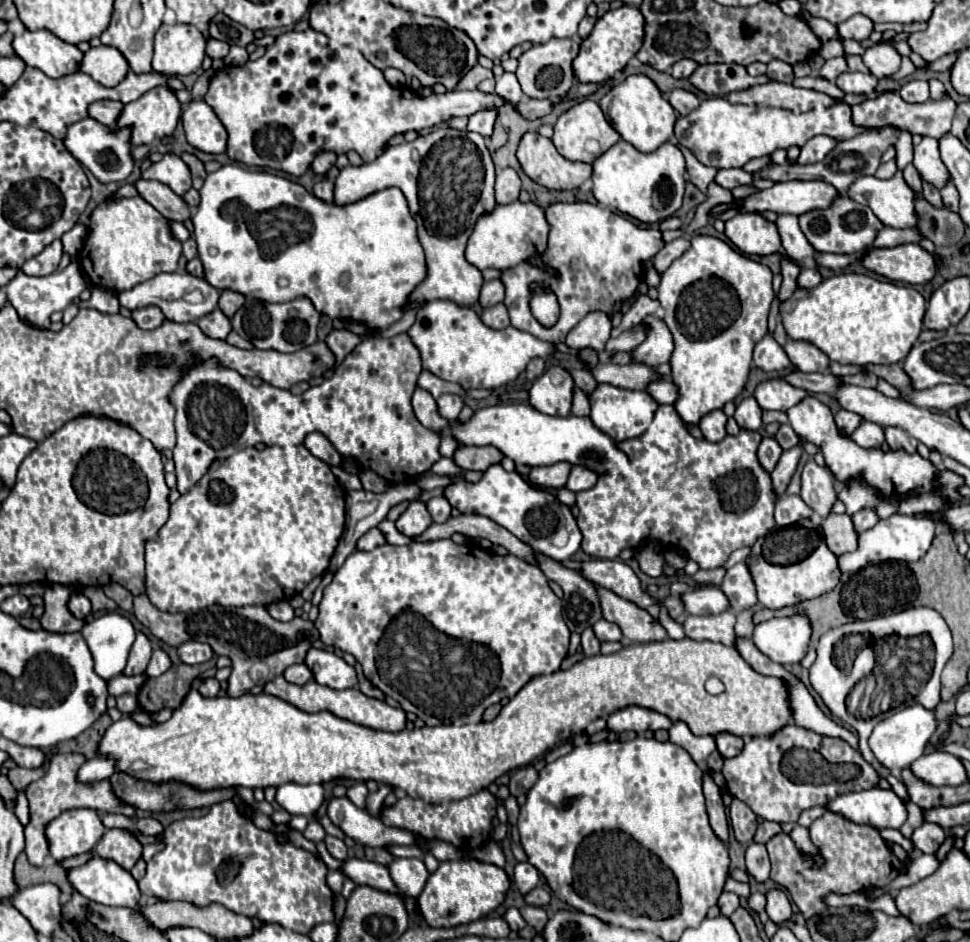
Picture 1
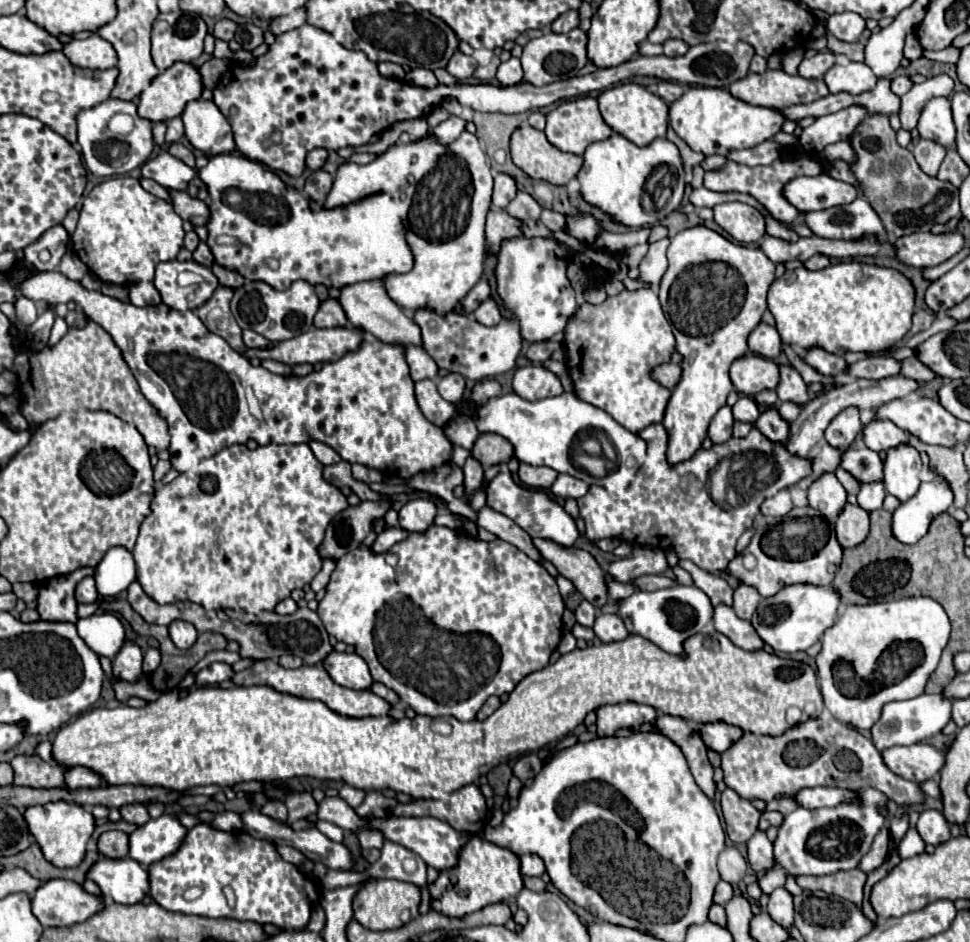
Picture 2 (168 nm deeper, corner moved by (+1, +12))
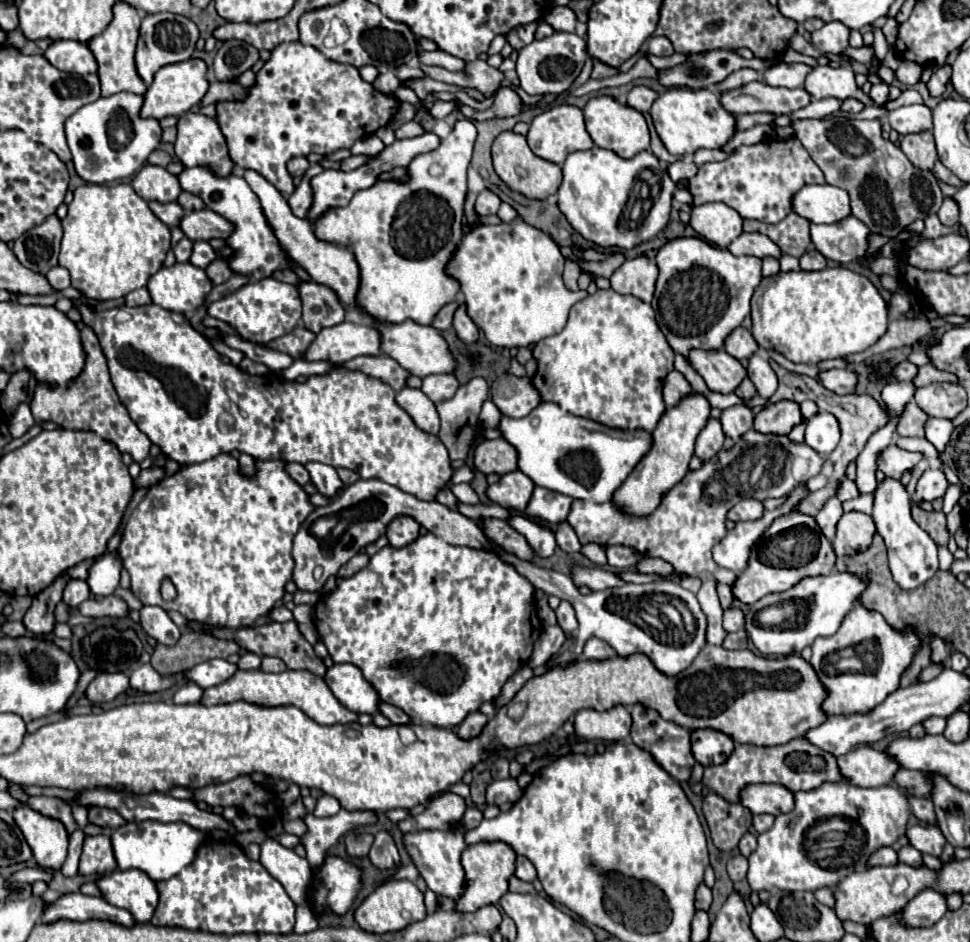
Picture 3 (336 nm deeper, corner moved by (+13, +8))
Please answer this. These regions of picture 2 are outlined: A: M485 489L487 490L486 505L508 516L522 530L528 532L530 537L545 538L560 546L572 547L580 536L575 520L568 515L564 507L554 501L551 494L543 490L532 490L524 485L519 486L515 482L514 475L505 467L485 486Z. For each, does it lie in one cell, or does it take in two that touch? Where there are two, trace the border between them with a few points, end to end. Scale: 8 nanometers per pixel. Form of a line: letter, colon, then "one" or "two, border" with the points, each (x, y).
A: one

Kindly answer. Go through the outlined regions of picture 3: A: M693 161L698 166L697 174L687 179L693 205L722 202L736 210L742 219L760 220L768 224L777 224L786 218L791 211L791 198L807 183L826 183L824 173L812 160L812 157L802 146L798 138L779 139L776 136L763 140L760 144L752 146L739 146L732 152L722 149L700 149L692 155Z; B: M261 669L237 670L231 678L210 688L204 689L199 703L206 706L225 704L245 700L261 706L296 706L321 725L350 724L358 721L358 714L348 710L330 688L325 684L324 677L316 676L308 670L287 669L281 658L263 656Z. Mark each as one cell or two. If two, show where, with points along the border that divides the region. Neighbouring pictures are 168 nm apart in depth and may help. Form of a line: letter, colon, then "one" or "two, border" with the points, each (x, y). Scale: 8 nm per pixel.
A: two, border (732, 152), (722, 161), (709, 161), (698, 167)
B: two, border (261, 669), (266, 672), (278, 672), (287, 669)

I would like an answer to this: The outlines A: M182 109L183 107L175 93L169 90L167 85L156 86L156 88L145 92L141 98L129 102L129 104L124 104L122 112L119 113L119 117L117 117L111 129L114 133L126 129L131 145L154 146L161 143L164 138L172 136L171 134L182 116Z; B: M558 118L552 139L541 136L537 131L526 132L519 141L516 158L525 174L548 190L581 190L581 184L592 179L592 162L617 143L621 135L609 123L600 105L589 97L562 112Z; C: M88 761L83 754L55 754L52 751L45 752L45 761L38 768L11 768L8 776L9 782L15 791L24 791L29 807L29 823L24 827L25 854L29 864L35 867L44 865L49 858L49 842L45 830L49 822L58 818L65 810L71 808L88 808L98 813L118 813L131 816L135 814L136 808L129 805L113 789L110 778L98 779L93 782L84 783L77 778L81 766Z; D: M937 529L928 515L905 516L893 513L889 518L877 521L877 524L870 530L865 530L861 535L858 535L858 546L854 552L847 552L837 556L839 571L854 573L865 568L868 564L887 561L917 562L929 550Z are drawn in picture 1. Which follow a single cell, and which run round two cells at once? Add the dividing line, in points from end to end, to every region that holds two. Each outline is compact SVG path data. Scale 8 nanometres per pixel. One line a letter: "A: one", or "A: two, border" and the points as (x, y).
A: one
B: two, border (552, 139), (552, 144), (564, 157), (591, 164)
C: two, border (54, 753), (49, 760), (49, 765), (44, 774), (32, 781), (24, 790)
D: one

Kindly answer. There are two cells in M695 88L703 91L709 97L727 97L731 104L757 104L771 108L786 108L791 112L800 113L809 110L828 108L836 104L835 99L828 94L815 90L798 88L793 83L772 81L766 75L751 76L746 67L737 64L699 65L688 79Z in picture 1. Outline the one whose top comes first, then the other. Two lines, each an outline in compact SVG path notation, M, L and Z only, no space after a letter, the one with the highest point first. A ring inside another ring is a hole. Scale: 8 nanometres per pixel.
M723 63L699 65L688 80L709 97L724 97L729 92L772 81L766 75L749 75L746 67Z
M778 81L729 92L725 97L731 104L757 104L771 108L786 108L795 113L828 108L836 104L835 99L828 94Z

